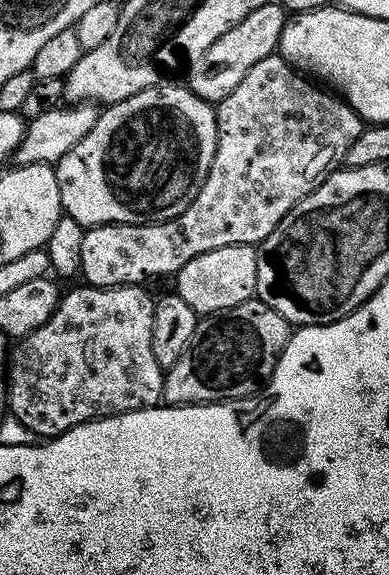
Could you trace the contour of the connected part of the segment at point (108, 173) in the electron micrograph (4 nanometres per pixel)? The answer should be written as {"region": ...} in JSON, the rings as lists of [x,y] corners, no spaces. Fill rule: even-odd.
{"region":[[[165,84],[163,86],[151,86],[134,96],[130,96],[121,102],[113,102],[105,105],[96,115],[94,128],[66,152],[60,161],[55,163],[54,169],[58,180],[58,196],[60,197],[61,211],[67,217],[78,220],[78,224],[85,228],[90,226],[105,226],[106,224],[146,224],[147,222],[169,222],[171,218],[177,218],[198,196],[206,176],[210,172],[210,164],[214,160],[216,151],[216,111],[213,103],[200,98],[184,84]]]}

